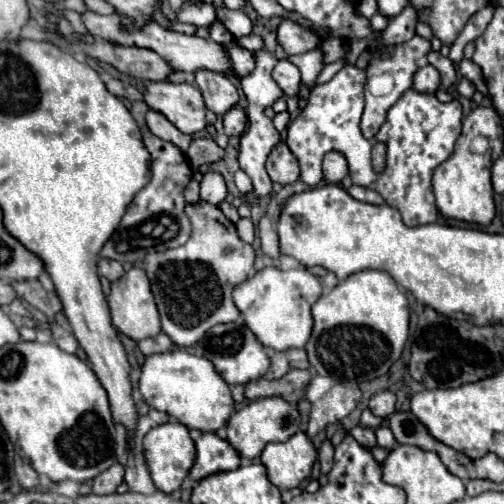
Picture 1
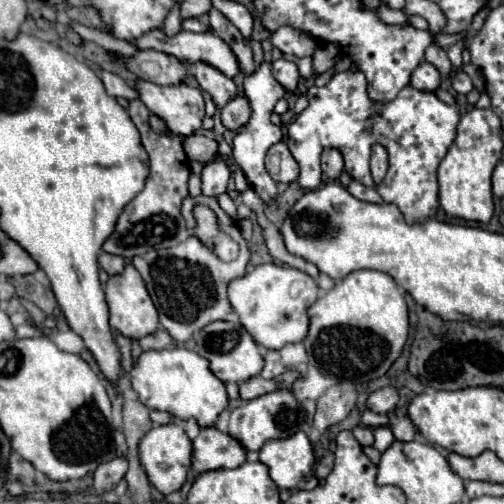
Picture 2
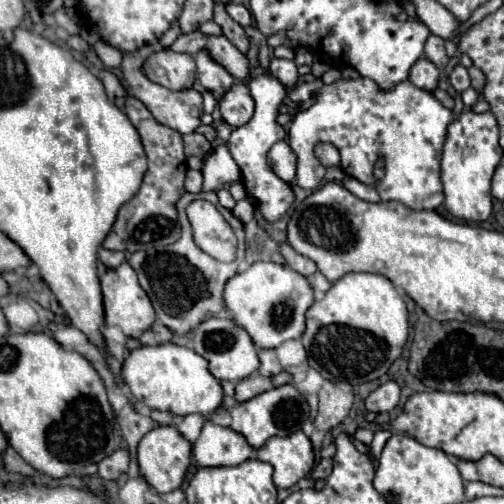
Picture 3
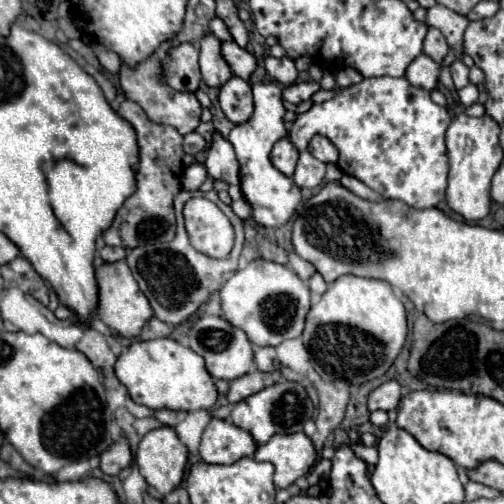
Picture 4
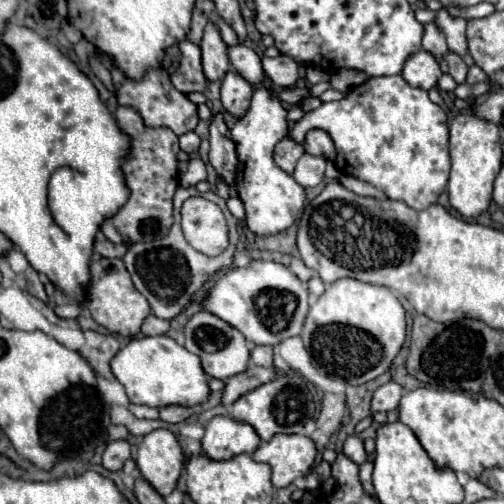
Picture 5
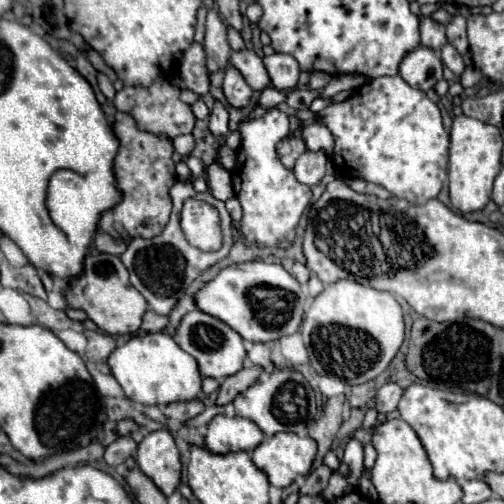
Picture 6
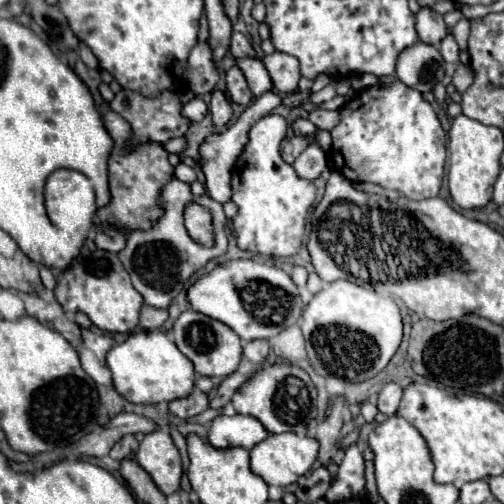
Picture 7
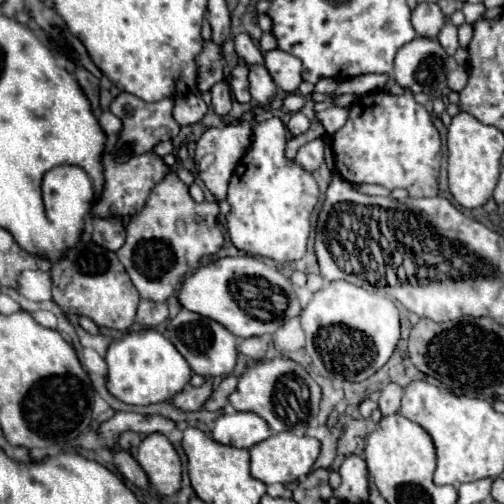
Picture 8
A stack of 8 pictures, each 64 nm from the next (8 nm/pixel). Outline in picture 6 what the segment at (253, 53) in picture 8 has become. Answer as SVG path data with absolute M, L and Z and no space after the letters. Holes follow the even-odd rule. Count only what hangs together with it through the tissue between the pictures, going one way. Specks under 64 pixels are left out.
M228 28L228 42L230 42L230 48L234 52L240 52L240 50L246 48L246 44L242 40L242 34L238 30L234 30L234 28Z

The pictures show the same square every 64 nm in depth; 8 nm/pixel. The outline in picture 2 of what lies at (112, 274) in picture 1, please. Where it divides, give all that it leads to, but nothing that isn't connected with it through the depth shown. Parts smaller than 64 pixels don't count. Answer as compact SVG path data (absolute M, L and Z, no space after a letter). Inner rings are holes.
M100 252L98 262L100 262L100 266L102 266L102 268L104 268L108 274L122 272L122 268L124 268L124 258L122 258L122 256L108 254L108 252Z

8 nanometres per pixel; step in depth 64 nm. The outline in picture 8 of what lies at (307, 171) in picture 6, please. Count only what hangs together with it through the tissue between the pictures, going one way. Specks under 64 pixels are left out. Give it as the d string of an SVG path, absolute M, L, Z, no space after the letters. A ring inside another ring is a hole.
M312 140L312 142L304 144L304 146L300 146L300 150L296 154L296 162L312 172L312 168L318 168L320 162L324 160L322 154L324 154L322 140Z

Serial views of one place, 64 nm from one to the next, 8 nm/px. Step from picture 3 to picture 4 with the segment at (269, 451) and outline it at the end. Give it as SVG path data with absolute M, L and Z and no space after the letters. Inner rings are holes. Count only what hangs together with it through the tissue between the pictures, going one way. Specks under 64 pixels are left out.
M276 434L266 444L260 444L254 458L258 462L274 464L274 486L288 488L296 478L306 476L316 460L316 450L312 440L298 434Z

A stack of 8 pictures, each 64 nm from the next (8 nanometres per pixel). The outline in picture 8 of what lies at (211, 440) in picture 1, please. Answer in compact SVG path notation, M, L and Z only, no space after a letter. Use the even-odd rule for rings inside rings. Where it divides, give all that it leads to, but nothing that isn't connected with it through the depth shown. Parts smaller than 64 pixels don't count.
M234 412L222 414L214 422L212 438L220 444L236 446L236 448L252 448L254 444L272 436L266 420L254 412Z

